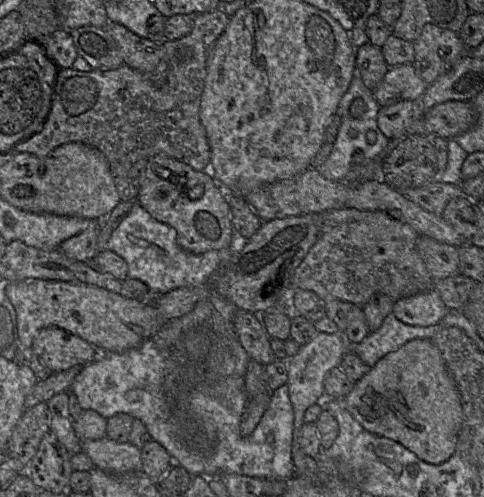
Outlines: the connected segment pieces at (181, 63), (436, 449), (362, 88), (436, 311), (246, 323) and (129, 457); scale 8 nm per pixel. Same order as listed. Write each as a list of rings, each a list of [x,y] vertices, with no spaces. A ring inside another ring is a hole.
[[[218,9],[195,14],[193,28],[188,35],[163,43],[167,62],[167,82],[164,86],[155,86],[144,74],[126,65],[113,70],[89,72],[64,69],[58,80],[48,125],[41,134],[20,145],[17,154],[29,153],[44,158],[59,146],[72,142],[95,147],[108,160],[121,202],[136,202],[142,171],[155,155],[171,157],[197,171],[209,171],[211,151],[200,120],[200,103],[206,79],[208,50],[224,32],[229,20],[230,17]]]
[[[415,339],[415,340],[412,340],[412,341],[408,342],[408,343],[406,343],[404,346],[402,346],[398,351],[388,354],[386,357],[381,359],[372,369],[370,369],[370,371],[368,371],[368,373],[362,379],[360,379],[356,383],[354,389],[350,392],[350,394],[348,394],[344,399],[334,399],[334,400],[343,400],[343,406],[354,417],[354,419],[364,429],[366,429],[368,432],[370,432],[370,433],[372,433],[372,434],[374,434],[376,436],[387,438],[387,439],[395,441],[395,442],[398,442],[399,444],[403,445],[405,448],[407,448],[408,450],[413,452],[419,459],[423,460],[424,462],[428,463],[428,464],[440,465],[440,464],[448,461],[452,457],[452,455],[454,455],[454,453],[455,453],[457,437],[458,437],[458,433],[460,431],[460,428],[461,428],[461,425],[462,425],[462,421],[463,421],[463,410],[462,410],[462,406],[461,406],[460,394],[459,394],[459,391],[458,391],[457,387],[456,387],[456,384],[455,384],[450,372],[448,371],[448,369],[446,367],[445,361],[444,361],[444,359],[442,357],[442,354],[441,354],[440,350],[432,343],[432,341],[430,339]]]
[[[355,67],[355,74],[350,86],[340,100],[337,108],[337,114],[341,118],[341,126],[333,144],[332,151],[327,160],[316,169],[323,177],[336,182],[346,182],[348,184],[357,183],[360,180],[359,176],[361,175],[361,167],[363,164],[353,164],[353,154],[357,150],[361,150],[366,161],[371,161],[385,152],[389,139],[378,127],[377,116],[379,109],[380,106],[373,96],[373,90],[370,90],[364,85]],[[368,130],[372,130],[376,134],[376,140],[373,143],[369,143],[366,139],[366,132]]]
[[[435,289],[400,299],[392,310],[404,324],[421,327],[438,324],[447,312],[448,308]]]
[[[237,311],[233,325],[239,342],[252,360],[263,366],[277,361],[263,318],[247,311]]]
[[[108,437],[80,440],[83,451],[94,467],[108,473],[126,473],[142,470],[141,450],[130,442],[118,443]]]

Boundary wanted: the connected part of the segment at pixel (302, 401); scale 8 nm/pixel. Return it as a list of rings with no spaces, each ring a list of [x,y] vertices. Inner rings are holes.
[[[343,332],[337,334],[318,333],[313,341],[301,347],[299,353],[288,359],[288,381],[286,385],[294,411],[294,429],[299,430],[304,424],[306,410],[315,404],[323,404],[327,399],[324,394],[323,381],[325,376],[333,369],[338,368],[348,353],[349,343]]]

